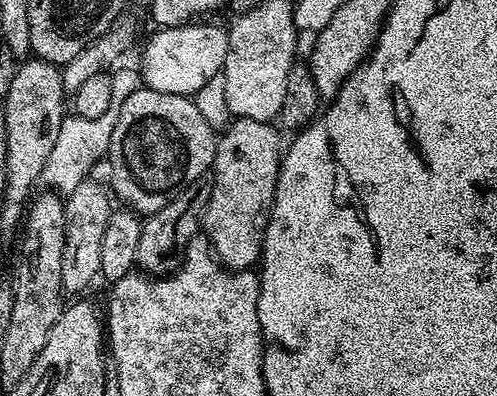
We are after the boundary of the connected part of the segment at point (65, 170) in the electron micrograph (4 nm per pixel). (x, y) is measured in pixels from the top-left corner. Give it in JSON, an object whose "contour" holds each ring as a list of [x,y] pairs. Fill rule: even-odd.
{"contour":[[[118,66],[112,72],[113,88],[111,89],[111,109],[103,113],[103,117],[88,119],[70,114],[59,129],[59,141],[55,141],[55,149],[51,149],[51,157],[43,169],[41,179],[46,183],[46,188],[52,189],[57,193],[68,193],[75,189],[80,182],[90,178],[91,170],[97,162],[104,160],[109,154],[111,145],[111,133],[115,133],[115,121],[119,121],[119,109],[131,93],[142,86],[143,80],[140,70],[136,66]]]}

